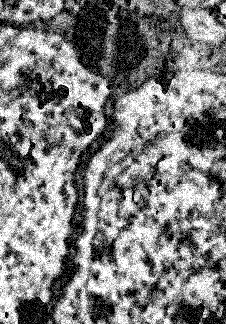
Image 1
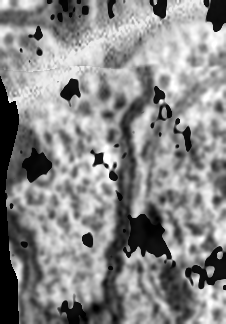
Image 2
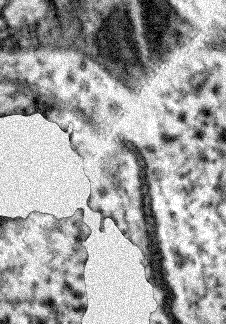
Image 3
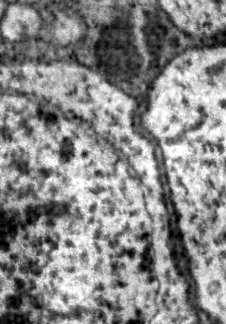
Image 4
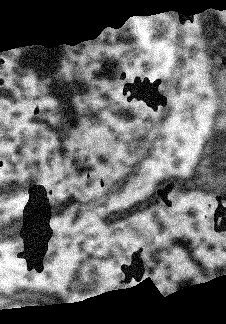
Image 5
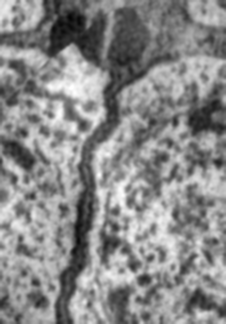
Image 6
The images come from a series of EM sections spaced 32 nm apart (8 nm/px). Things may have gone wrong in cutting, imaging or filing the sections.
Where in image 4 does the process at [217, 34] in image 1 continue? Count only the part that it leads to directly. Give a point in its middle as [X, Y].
[20, 22]

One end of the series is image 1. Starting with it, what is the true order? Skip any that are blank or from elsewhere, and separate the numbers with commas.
1, 6, 2, 3, 4, 5

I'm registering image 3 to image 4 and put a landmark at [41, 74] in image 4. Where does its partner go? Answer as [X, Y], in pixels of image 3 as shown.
[39, 60]

